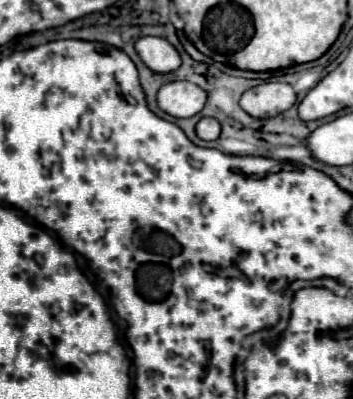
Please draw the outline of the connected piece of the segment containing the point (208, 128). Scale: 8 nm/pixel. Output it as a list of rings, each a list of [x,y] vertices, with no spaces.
[[[205,118],[205,120],[197,122],[195,132],[201,140],[217,140],[221,134],[221,128],[219,128],[219,122],[215,118]]]

